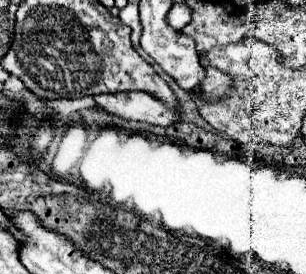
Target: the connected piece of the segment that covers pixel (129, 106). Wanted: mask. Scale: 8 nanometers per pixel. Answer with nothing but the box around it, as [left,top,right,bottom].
[94,91,180,125]

